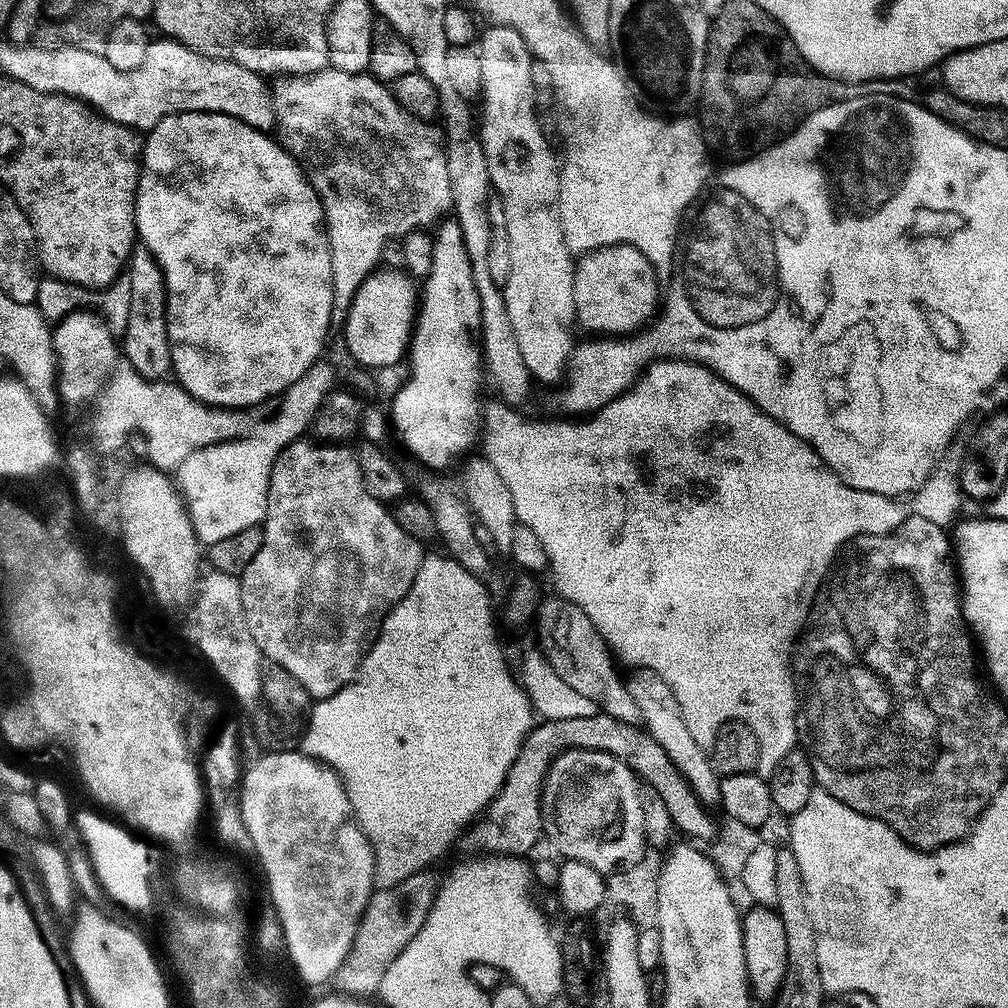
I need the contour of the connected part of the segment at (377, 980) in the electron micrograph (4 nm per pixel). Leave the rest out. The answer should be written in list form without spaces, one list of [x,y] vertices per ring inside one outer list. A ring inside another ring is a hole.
[[[425,870],[398,882],[393,888],[376,888],[373,891],[354,934],[350,954],[346,954],[342,966],[338,966],[336,971],[334,985],[337,993],[353,998],[372,998],[379,993],[382,978],[386,970],[390,970],[390,962],[394,962],[394,958],[410,946],[418,930],[422,930],[436,901],[437,887],[435,874],[432,870]]]

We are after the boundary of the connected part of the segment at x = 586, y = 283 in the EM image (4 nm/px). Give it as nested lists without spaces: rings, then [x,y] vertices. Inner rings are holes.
[[[605,244],[585,252],[588,253],[581,260],[579,257],[575,261],[576,324],[589,328],[592,331],[589,333],[603,334],[608,338],[619,338],[643,329],[658,308],[658,275],[651,262],[640,250],[628,244]]]

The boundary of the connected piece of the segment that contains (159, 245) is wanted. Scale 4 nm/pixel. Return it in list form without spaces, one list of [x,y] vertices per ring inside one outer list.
[[[183,112],[167,116],[143,137],[140,181],[136,191],[136,234],[141,245],[148,248],[164,275],[167,300],[168,338],[172,355],[171,375],[197,402],[210,408],[247,409],[271,401],[298,382],[312,364],[321,359],[324,339],[332,322],[332,255],[328,245],[328,230],[324,223],[324,207],[319,194],[312,189],[300,167],[279,139],[267,132],[254,130],[246,122],[221,112]]]

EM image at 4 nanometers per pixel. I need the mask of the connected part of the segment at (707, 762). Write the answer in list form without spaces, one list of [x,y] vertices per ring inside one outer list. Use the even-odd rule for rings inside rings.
[[[636,670],[633,673],[632,677],[627,677],[626,683],[630,698],[634,698],[634,706],[638,706],[640,711],[639,723],[643,730],[652,735],[658,746],[662,746],[670,762],[678,768],[678,774],[682,774],[684,781],[692,787],[692,793],[699,798],[701,804],[719,805],[721,777],[713,770],[709,753],[698,746],[694,738],[690,738],[690,730],[686,730],[686,722],[674,698],[674,690],[670,690],[670,686],[666,686],[666,682],[658,674],[643,670]]]

